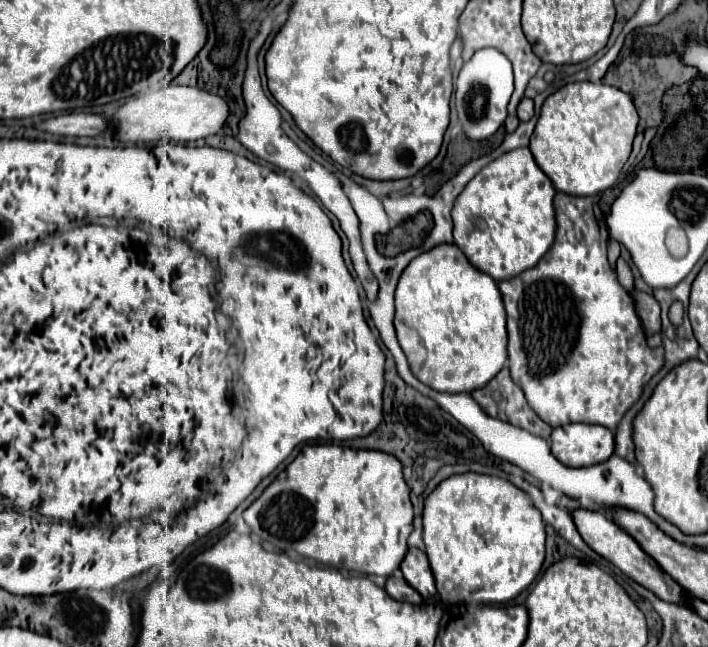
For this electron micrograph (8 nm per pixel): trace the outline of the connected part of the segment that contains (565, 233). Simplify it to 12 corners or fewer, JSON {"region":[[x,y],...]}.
{"region":[[556,195],[500,281],[508,365],[550,427],[616,429],[664,367],[606,259],[600,195]]}

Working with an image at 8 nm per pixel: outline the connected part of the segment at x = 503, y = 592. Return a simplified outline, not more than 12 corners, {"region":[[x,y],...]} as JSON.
{"region":[[462,473],[424,503],[444,603],[506,603],[546,529],[510,481]]}

